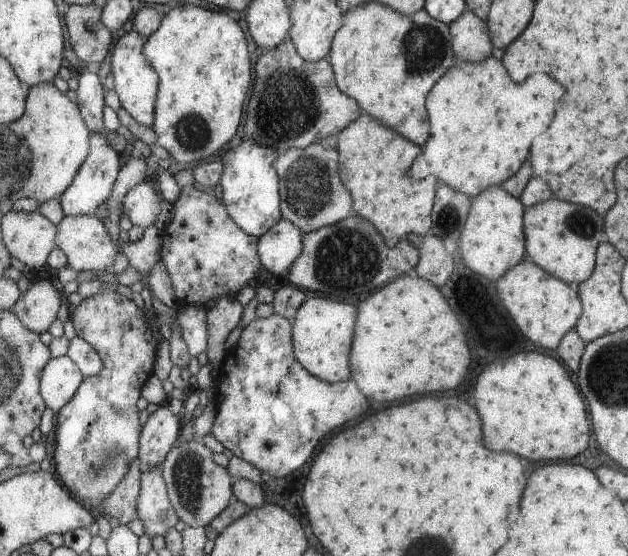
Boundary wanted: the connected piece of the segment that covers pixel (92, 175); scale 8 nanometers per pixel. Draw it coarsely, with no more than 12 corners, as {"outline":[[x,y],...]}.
{"outline":[[103,131],[58,199],[64,216],[95,215],[111,196],[119,154]]}

